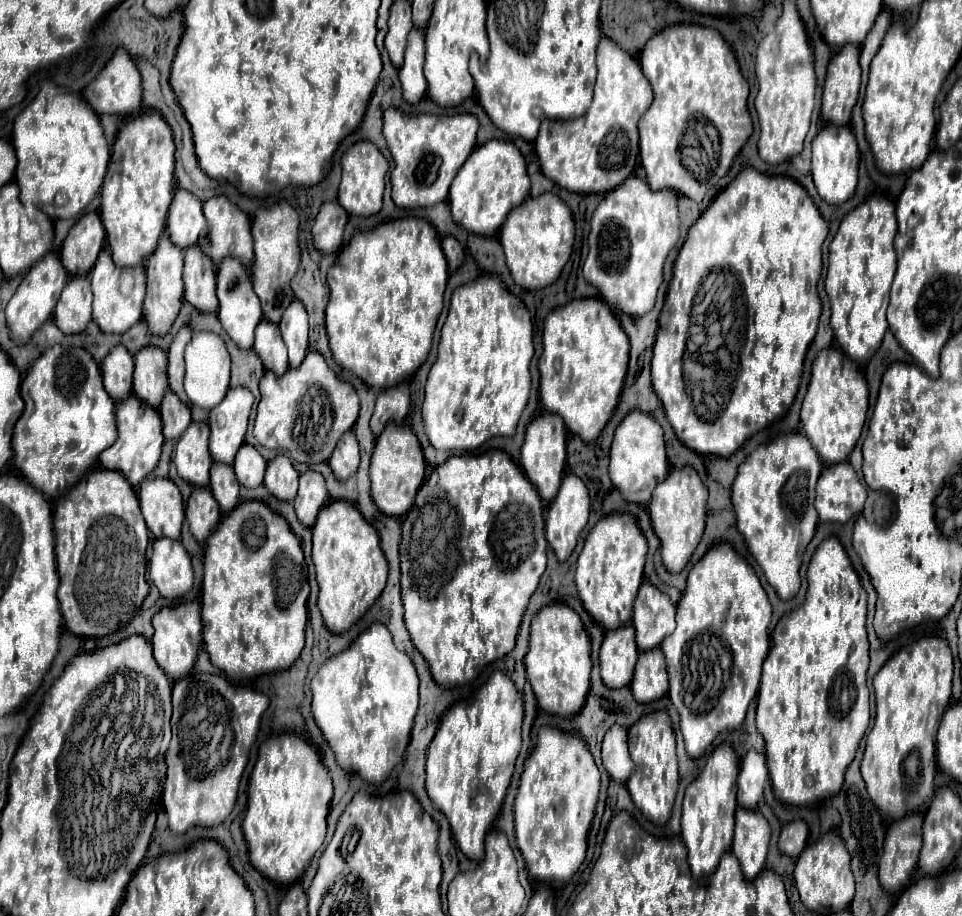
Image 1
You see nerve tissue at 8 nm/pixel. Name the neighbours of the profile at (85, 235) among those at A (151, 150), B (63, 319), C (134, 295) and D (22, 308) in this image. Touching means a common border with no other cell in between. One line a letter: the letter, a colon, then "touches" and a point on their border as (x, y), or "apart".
A: touches (103, 226)
B: touches (79, 275)
C: touches (96, 260)
D: touches (62, 264)

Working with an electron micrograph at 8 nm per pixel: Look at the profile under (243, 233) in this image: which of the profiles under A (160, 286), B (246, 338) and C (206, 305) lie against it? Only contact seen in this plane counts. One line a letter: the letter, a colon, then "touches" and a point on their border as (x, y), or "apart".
A: apart
B: touches (232, 258)
C: touches (206, 257)

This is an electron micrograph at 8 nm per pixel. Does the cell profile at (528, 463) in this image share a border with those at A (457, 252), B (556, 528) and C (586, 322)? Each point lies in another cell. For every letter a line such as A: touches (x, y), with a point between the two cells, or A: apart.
A: apart
B: touches (559, 488)
C: touches (562, 419)

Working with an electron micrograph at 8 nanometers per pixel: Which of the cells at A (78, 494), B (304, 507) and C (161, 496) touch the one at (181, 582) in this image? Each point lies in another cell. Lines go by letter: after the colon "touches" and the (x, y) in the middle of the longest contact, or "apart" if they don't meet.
A: touches (147, 573)
B: apart
C: touches (167, 538)

